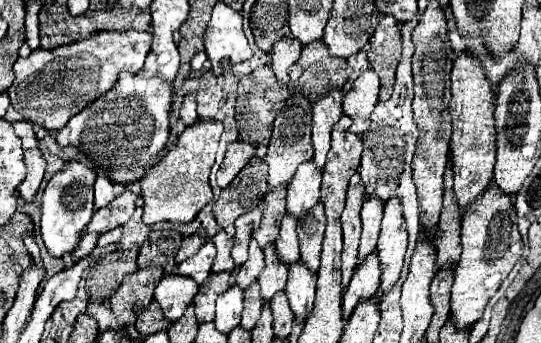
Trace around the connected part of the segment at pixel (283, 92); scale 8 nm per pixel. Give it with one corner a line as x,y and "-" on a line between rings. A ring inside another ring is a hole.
262,65
258,69
254,69
250,75
242,77
240,85
238,85
238,101
236,101
236,111
248,111
248,113
254,113
254,115
246,115
246,119
236,119
238,121
238,127
250,127
254,131
246,131
242,135
244,141
250,141
254,145
260,145
260,143
268,143
270,141
270,135
272,135
272,123
276,119
276,115
280,113
280,109
284,107
288,99
288,89
284,83
280,83
276,79
276,75
272,73
272,67
270,65

